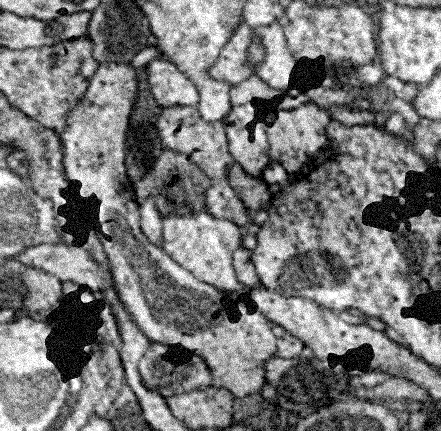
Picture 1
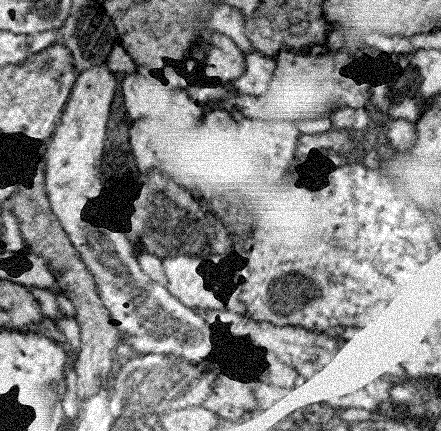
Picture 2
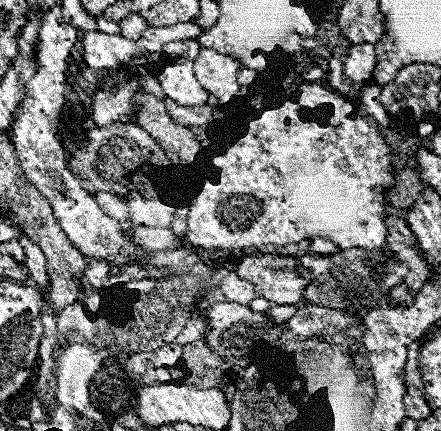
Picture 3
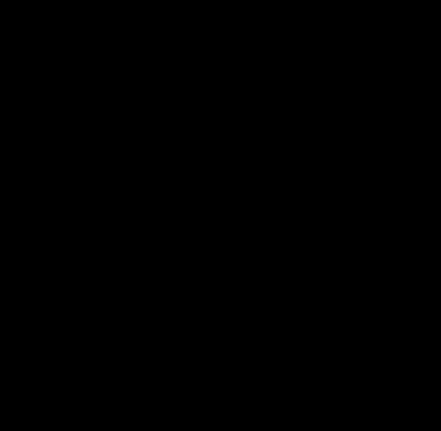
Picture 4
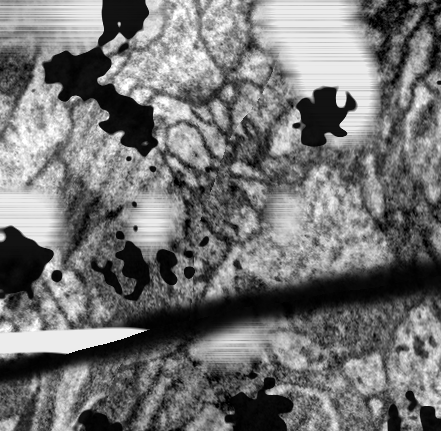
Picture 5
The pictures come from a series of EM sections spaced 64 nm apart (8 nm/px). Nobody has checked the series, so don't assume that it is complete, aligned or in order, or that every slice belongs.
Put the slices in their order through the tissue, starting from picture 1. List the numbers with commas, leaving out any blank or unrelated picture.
1, 2, 3, 5

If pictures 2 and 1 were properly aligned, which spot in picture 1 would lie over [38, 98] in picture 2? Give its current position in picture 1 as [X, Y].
[62, 82]

